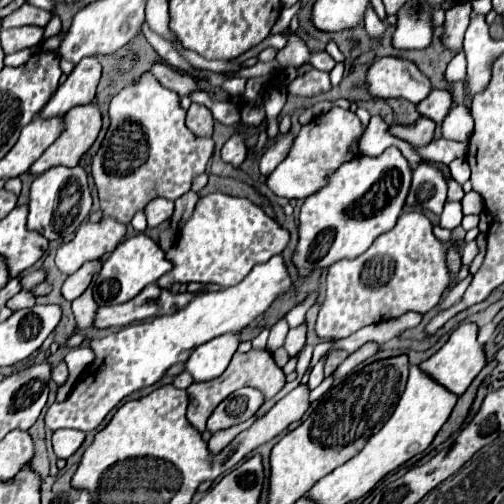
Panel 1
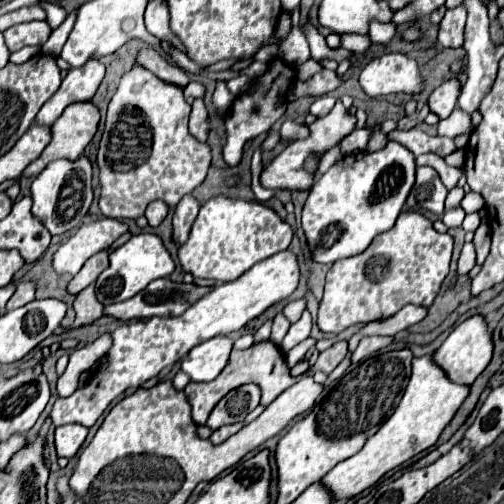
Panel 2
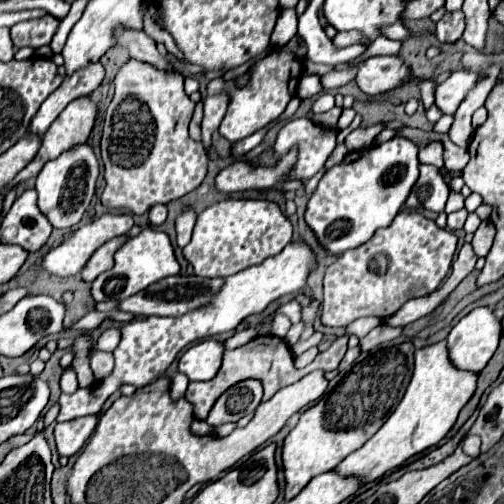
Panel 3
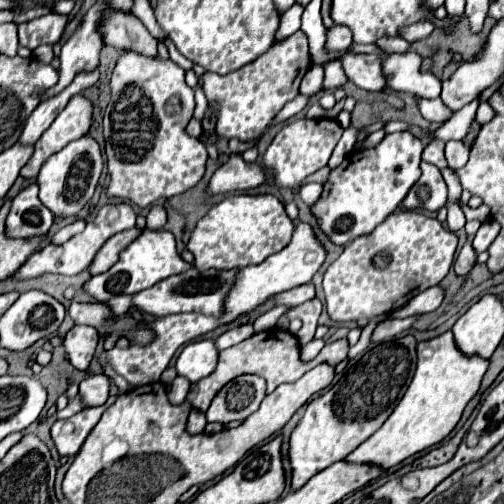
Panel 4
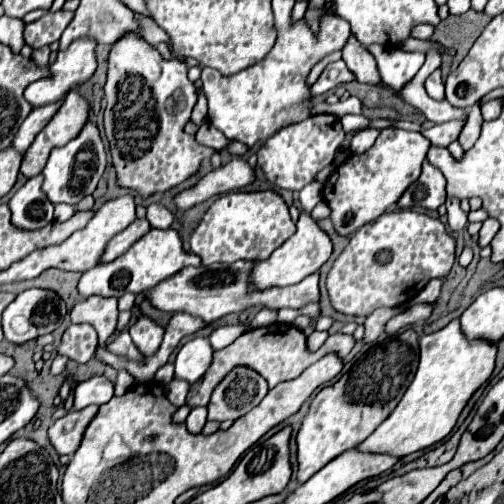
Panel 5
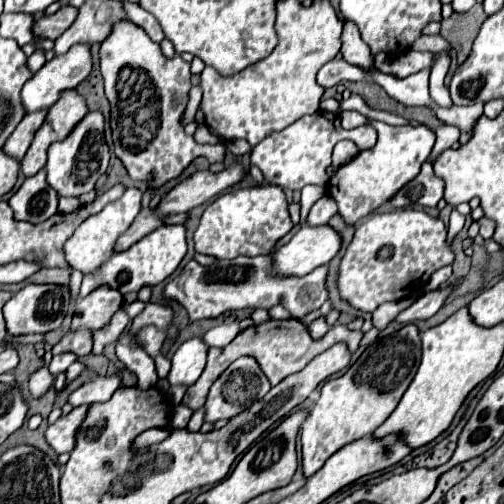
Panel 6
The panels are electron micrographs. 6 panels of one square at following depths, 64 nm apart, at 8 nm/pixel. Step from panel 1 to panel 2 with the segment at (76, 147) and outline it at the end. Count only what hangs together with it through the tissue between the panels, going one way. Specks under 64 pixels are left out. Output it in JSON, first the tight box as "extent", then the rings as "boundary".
{"extent":[24,102,100,176],"boundary":[[[74,102],[70,104],[62,116],[52,124],[52,138],[48,142],[48,146],[42,150],[42,156],[36,158],[26,170],[24,170],[24,176],[38,176],[52,160],[58,160],[58,158],[76,158],[84,152],[84,148],[88,146],[88,142],[92,140],[96,128],[98,128],[98,122],[100,122],[100,112],[98,108],[92,104],[92,102]]]}

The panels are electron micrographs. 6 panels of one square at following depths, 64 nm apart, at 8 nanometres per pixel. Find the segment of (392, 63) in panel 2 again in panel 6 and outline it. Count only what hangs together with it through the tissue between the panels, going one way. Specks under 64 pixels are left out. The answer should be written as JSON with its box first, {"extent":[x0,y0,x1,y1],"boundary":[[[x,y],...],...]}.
{"extent":[340,20,372,68],"boundary":[[[346,20],[340,38],[342,38],[342,50],[340,52],[342,52],[342,56],[344,56],[346,62],[358,64],[362,68],[370,68],[372,66],[370,48],[360,38],[360,32],[358,32],[356,24],[352,24],[350,20]]]}

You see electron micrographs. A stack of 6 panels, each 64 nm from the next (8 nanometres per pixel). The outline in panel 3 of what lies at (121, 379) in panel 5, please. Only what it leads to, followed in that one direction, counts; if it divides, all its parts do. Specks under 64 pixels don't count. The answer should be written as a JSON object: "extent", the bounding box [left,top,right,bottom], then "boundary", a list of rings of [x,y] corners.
{"extent":[54,416,98,456],"boundary":[[[84,416],[84,418],[74,418],[68,422],[58,422],[54,428],[56,436],[56,448],[60,456],[74,456],[90,438],[98,424],[96,416]]]}

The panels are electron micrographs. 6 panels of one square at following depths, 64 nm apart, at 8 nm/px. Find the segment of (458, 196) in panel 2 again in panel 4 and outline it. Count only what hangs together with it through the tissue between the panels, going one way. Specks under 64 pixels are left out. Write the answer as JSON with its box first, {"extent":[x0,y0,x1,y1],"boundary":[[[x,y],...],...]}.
{"extent":[462,204,490,222],"boundary":[[[482,204],[475,209],[470,208],[468,205],[463,205],[462,210],[465,214],[467,221],[479,220],[481,222],[484,222],[490,217],[490,209],[485,204]]]}

